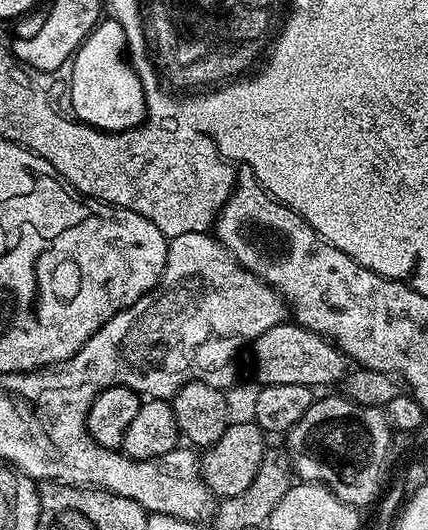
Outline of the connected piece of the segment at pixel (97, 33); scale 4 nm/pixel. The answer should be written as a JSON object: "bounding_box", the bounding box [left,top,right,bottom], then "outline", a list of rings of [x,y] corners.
{"bounding_box":[69,18,147,132],"outline":[[[112,18],[100,21],[83,41],[75,55],[73,79],[69,88],[72,115],[101,132],[125,132],[142,124],[147,117],[147,102],[141,78],[126,62],[126,34]]]}

